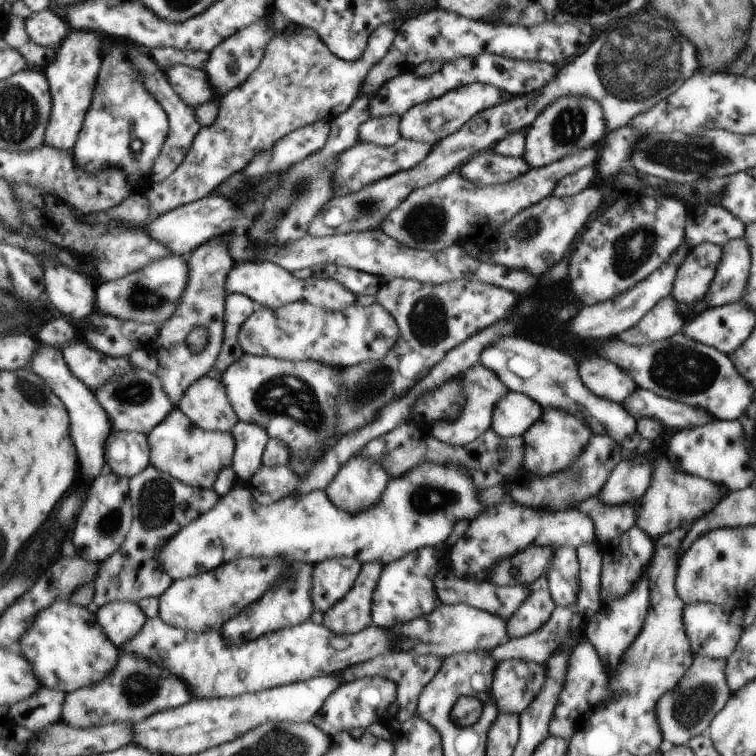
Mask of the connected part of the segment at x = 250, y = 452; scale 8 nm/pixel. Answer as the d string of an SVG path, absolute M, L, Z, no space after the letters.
M239 420L231 432L237 442L232 470L238 478L248 483L262 466L262 455L269 441L268 432L248 420Z

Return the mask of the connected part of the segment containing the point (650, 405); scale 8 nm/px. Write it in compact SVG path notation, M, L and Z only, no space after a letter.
M646 389L634 390L628 398L624 398L622 408L636 420L652 417L659 420L663 426L678 430L706 426L708 422L712 422L712 416L704 408L676 402Z

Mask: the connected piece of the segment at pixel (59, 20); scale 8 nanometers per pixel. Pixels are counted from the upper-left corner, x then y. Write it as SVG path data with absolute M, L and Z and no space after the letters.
M53 11L34 13L26 21L29 36L40 46L61 48L62 44L72 34L72 26L65 17Z

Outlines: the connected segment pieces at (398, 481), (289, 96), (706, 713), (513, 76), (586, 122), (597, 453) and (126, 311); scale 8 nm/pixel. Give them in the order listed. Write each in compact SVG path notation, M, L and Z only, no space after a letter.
M421 464L413 471L406 472L400 478L390 478L385 495L378 504L374 504L368 510L350 514L330 500L325 490L314 492L302 492L290 494L286 498L278 500L278 504L260 506L252 498L252 490L247 486L235 486L228 494L223 495L222 500L208 512L200 514L192 524L184 526L178 534L166 541L156 554L156 562L160 564L162 572L168 572L172 580L201 575L208 570L214 570L216 566L236 560L236 558L292 558L302 560L313 566L324 563L325 560L334 557L357 557L362 566L368 562L380 562L387 565L410 552L420 551L424 547L444 547L444 543L454 530L458 520L470 522L488 510L488 506L478 500L479 488L474 484L473 476L464 466L453 464Z
M380 24L368 38L368 46L362 58L356 62L350 62L334 56L332 50L317 35L317 32L314 32L314 29L298 25L298 28L290 32L276 33L276 36L270 40L269 47L266 48L261 66L240 87L234 88L233 91L217 99L217 106L220 109L217 122L200 127L200 132L192 141L182 164L162 182L152 182L148 188L142 190L141 193L148 199L154 214L162 216L175 208L214 194L216 188L220 188L227 179L237 172L245 171L262 152L272 151L274 144L278 144L290 132L304 128L310 123L331 120L344 114L359 98L369 72L374 64L380 63L382 57L386 56L396 36L395 25Z
M696 656L694 668L686 672L686 680L681 680L673 691L662 695L662 704L658 704L658 720L662 720L662 736L674 745L686 745L695 736L707 733L717 715L732 698L725 670L728 660L714 657Z
M490 53L444 61L441 70L437 70L430 75L419 76L413 71L410 73L402 72L395 77L391 77L374 96L371 96L372 106L370 106L369 111L372 115L370 118L408 114L417 104L422 104L426 100L438 98L454 89L474 83L489 84L500 88L500 92L510 92L514 96L518 96L518 94L524 96L552 83L557 78L558 70L559 68L556 65L547 62L509 59Z
M566 96L565 99L557 100L544 108L542 114L527 128L528 143L523 159L532 168L548 166L565 159L566 156L579 153L580 150L599 148L607 131L602 107L597 100L586 96Z
M593 435L588 442L588 446L584 448L582 454L574 460L573 464L554 474L554 476L530 476L528 480L528 470L518 468L518 476L510 476L510 480L506 480L506 492L512 496L509 498L518 504L530 506L536 509L546 509L552 512L566 512L577 509L584 500L593 499L594 496L600 494L602 487L609 480L609 475L616 470L616 466L625 457L625 447L619 445L611 436Z
M182 255L168 256L154 260L148 268L130 274L126 278L112 282L104 282L98 288L97 310L106 316L114 316L120 320L133 320L139 323L152 323L159 328L177 312L182 295L188 286L191 270L187 257Z

